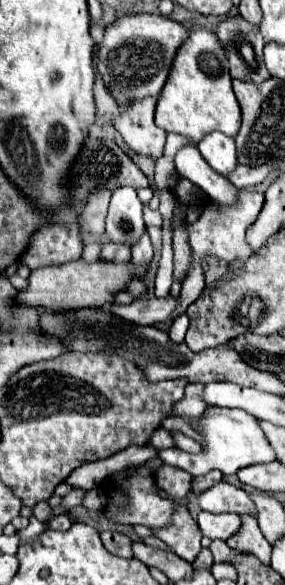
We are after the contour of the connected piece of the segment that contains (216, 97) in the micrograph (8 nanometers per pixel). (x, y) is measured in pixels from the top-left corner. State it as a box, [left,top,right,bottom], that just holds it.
[157,26,241,142]

